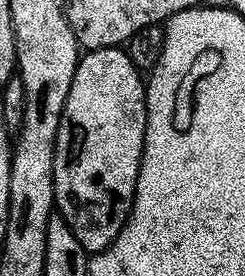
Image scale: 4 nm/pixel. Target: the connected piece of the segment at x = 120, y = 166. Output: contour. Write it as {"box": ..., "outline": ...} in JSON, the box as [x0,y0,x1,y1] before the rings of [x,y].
{"box":[52,46,148,252],"outline":[[[107,46],[101,50],[87,51],[77,61],[74,80],[64,101],[64,111],[60,114],[56,133],[52,169],[56,197],[54,206],[86,252],[104,250],[124,227],[124,221],[132,212],[140,157],[144,151],[144,129],[148,119],[148,109],[144,103],[146,82],[142,74],[140,78],[135,64],[122,51],[123,49]]]}

